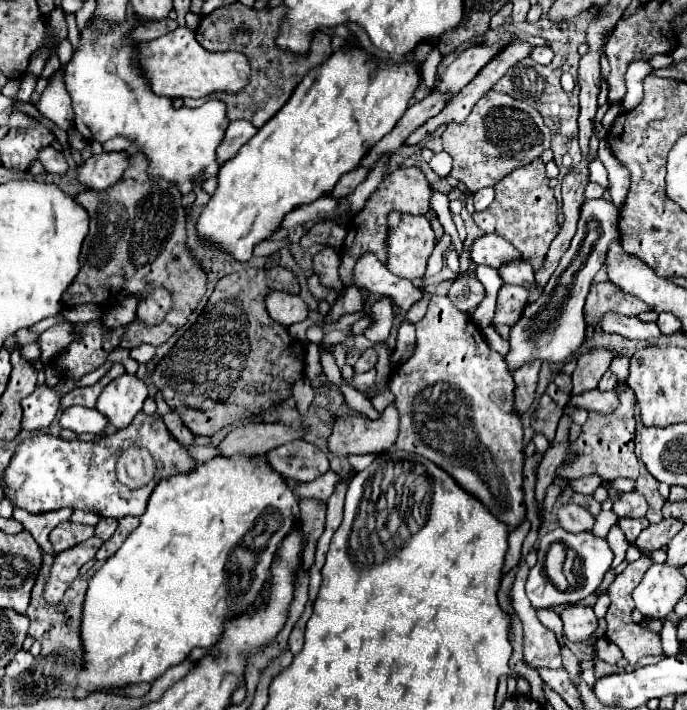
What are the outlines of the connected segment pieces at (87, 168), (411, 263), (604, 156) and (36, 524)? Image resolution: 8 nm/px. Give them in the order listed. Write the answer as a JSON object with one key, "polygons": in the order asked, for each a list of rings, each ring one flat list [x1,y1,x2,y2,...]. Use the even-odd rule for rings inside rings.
{"polygons":[[[100,153,86,159,84,167,78,169,78,181,90,189,106,189,114,185,120,175,128,169,128,153]],[[404,215,396,229,390,233,388,229,388,244,386,267,391,273,410,281,424,277,428,257,436,247,436,235,426,217]],[[602,139,600,141,600,149,598,149,598,159,604,163,606,171,608,171,608,195,610,199,616,201,616,207,620,209,626,193,628,193,628,185,630,185,630,173,626,171,626,167,622,167,622,163,612,155,608,143]],[[14,505,13,517,18,519,26,531,32,531,36,543,48,551,50,555,56,555,50,547,50,541,48,541,48,533,60,523,60,521,68,521,70,515,72,515,74,509,70,507,64,507,64,509,56,509,56,511,48,511,48,513,42,513,42,515,32,515,28,513,26,509,20,509]]]}

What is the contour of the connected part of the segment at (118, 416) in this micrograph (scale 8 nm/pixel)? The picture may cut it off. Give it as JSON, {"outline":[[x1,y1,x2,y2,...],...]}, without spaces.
{"outline":[[122,375,108,383,96,403,96,409,104,413,116,429,124,429,132,423,136,413,142,411,148,399,148,385,136,375]]}

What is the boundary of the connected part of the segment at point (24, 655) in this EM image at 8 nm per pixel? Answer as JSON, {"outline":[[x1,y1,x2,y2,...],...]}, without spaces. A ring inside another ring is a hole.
{"outline":[[18,651,16,655,14,655,14,659,8,663,8,667,6,667,6,675,8,677,16,677,16,675,22,675,30,665,34,663,34,657,32,657,32,653,30,651]]}

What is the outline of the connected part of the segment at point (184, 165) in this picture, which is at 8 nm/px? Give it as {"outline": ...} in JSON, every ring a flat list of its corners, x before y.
{"outline":[[128,11,124,23,92,19,80,29,80,43,72,59,62,67,74,109,74,127,86,141,104,143,122,135,142,145,142,153,150,159,148,173,178,183,180,191,186,195,192,191,192,179,208,179,218,173,216,147,228,127,224,103,208,101,198,108,174,109,172,99,158,97,148,87,148,77,138,65,140,53,136,51,140,51,140,43,130,39,132,31,138,27,140,17]]}

